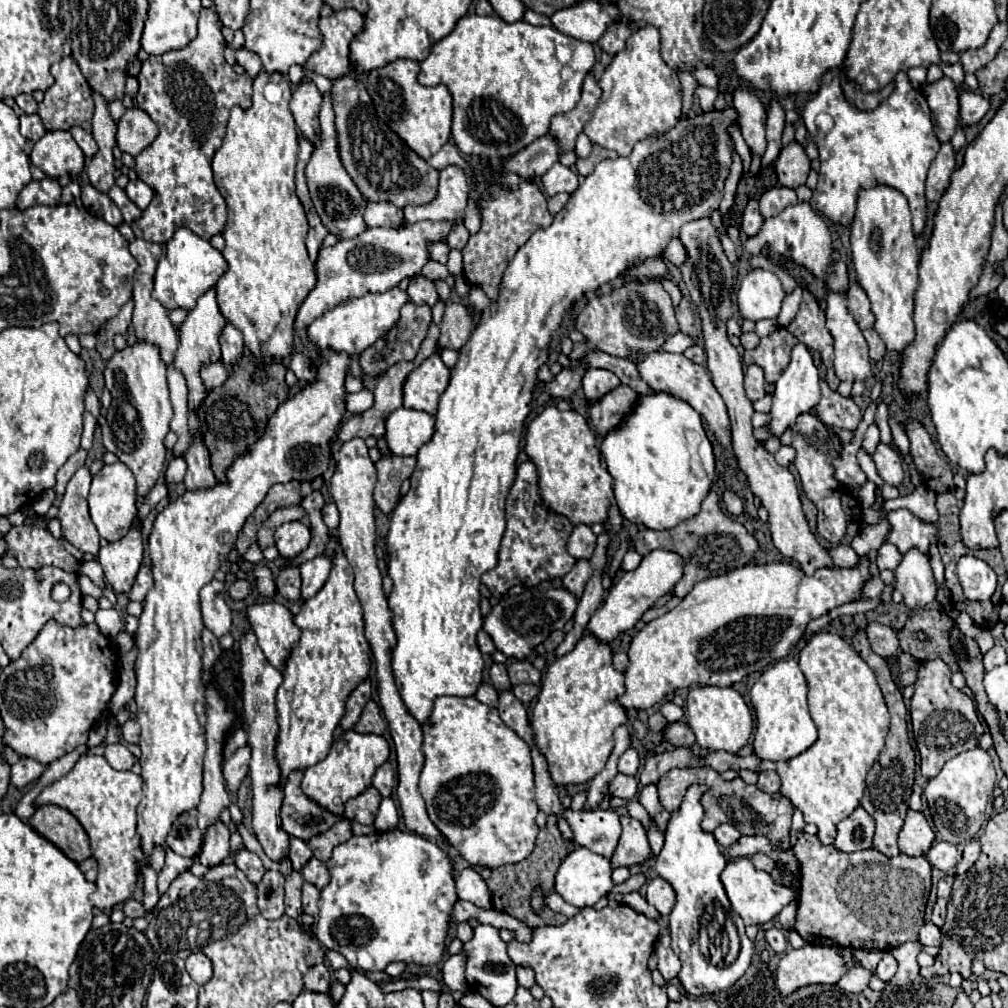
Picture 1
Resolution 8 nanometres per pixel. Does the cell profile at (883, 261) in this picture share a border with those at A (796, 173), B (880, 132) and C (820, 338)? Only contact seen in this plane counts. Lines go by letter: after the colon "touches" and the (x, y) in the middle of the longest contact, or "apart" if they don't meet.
A: apart
B: touches (893, 189)
C: apart

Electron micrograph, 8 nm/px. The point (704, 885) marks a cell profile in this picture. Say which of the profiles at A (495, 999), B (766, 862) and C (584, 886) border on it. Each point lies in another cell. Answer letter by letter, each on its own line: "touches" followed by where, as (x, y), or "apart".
A: apart
B: apart
C: apart

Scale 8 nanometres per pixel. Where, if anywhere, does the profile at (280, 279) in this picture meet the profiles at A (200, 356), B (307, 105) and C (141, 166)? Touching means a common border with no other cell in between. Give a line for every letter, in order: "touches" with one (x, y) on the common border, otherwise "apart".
A: touches (219, 306)
B: touches (291, 110)
C: touches (219, 148)

